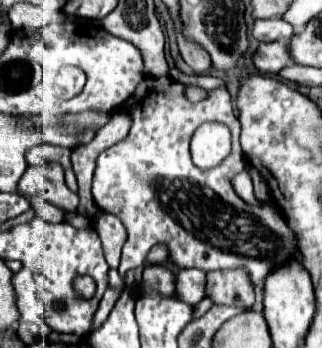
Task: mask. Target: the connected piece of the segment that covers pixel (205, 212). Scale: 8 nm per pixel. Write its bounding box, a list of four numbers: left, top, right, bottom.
[92,77,300,283]

